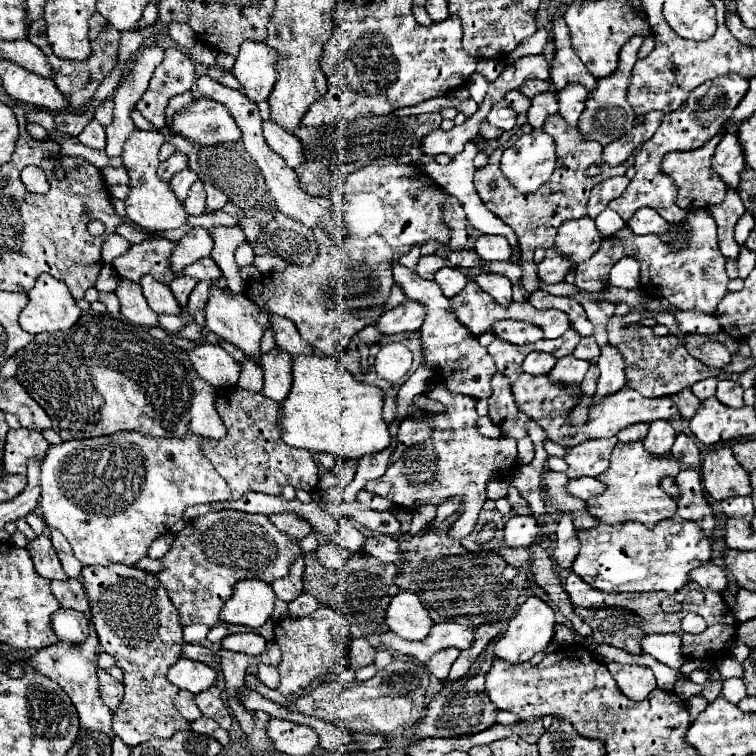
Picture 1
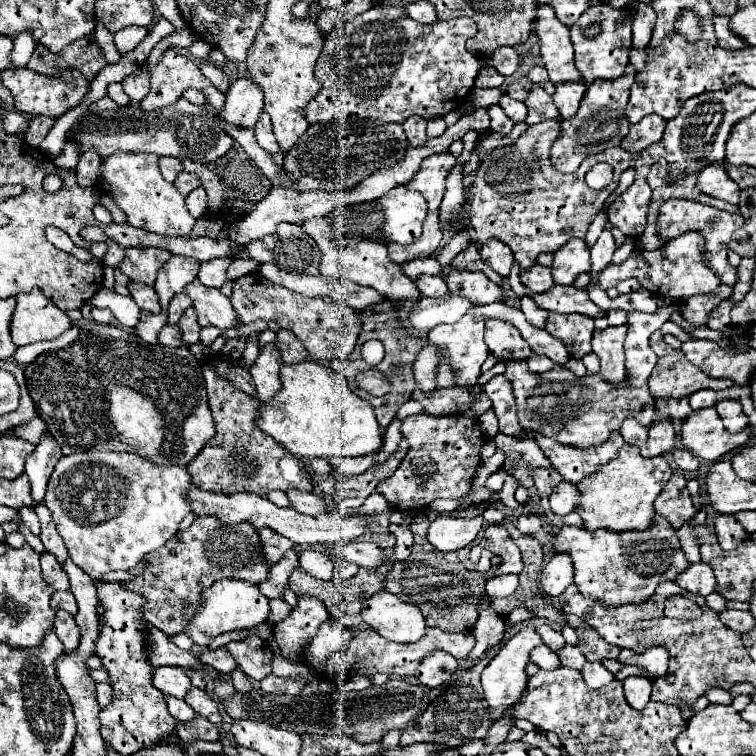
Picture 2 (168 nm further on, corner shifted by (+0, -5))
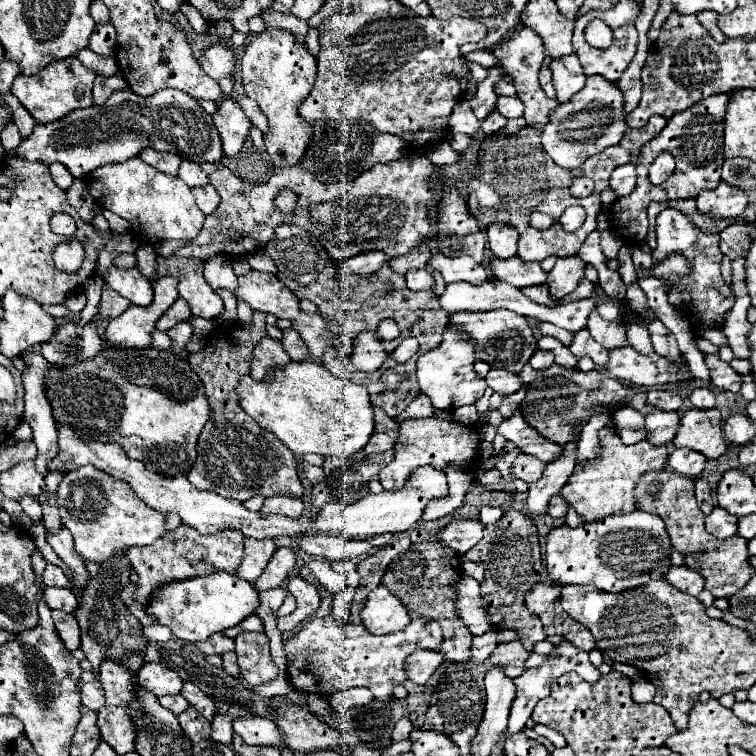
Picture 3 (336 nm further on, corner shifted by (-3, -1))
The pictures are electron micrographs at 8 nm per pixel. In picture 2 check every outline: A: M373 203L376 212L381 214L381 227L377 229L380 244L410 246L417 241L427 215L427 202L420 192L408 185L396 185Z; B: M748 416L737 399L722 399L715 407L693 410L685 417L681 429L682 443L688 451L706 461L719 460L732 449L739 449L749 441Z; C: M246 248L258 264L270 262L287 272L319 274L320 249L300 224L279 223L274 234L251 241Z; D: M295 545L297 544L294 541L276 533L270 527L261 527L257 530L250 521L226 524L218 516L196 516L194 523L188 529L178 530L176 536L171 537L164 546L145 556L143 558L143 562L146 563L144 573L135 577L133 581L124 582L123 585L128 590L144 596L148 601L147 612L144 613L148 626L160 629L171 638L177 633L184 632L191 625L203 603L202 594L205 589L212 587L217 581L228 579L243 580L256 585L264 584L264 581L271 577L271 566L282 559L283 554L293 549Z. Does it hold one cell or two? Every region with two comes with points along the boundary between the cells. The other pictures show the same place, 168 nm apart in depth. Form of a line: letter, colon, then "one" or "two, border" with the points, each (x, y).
A: one
B: two, border (715, 407), (721, 423), (730, 431), (737, 432), (740, 429), (747, 429)
C: one
D: two, border (257, 530), (262, 541), (264, 556), (270, 566)

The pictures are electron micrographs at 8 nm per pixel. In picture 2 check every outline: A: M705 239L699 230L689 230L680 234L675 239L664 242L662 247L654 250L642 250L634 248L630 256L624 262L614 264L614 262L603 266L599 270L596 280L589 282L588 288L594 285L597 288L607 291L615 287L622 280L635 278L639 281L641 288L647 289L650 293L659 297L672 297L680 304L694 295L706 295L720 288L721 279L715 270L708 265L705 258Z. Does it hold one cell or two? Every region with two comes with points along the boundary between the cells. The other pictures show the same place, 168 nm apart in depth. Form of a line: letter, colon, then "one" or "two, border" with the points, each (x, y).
A: one

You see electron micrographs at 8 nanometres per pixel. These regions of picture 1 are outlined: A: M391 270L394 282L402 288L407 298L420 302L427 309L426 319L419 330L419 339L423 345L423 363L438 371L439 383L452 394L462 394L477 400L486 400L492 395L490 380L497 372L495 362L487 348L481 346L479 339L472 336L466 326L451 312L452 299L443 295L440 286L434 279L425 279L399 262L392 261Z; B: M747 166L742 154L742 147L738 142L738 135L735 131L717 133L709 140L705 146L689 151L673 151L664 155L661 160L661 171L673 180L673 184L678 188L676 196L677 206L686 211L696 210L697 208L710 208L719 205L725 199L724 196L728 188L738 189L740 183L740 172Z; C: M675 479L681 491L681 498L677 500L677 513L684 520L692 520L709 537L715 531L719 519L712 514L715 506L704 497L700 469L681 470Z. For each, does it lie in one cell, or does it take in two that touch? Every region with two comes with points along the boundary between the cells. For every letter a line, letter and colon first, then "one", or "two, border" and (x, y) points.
A: one
B: two, border (722, 133), (715, 146), (710, 166), (714, 173), (728, 187)
C: one

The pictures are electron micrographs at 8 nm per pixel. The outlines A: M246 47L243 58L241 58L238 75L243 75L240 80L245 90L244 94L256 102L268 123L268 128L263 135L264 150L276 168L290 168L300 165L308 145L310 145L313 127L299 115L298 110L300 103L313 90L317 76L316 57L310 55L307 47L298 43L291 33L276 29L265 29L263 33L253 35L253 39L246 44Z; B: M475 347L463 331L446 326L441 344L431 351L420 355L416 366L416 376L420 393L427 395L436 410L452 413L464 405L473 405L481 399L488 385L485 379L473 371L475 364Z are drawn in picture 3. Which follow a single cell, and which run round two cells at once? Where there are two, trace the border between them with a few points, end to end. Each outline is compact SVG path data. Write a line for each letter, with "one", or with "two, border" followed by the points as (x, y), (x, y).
A: one
B: one

